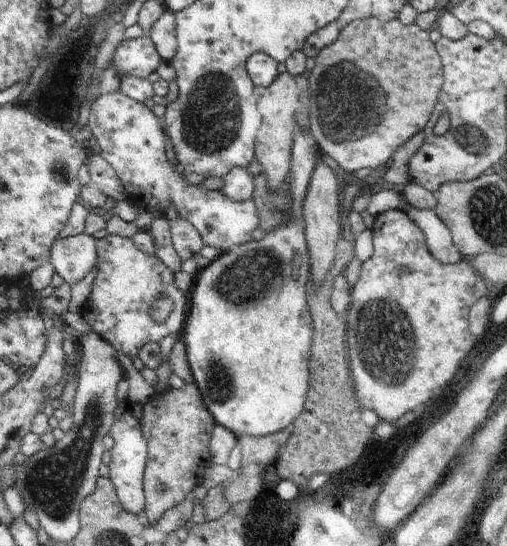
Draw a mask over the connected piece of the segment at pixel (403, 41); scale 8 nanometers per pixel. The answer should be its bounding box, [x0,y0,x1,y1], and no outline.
[310,18,443,174]

